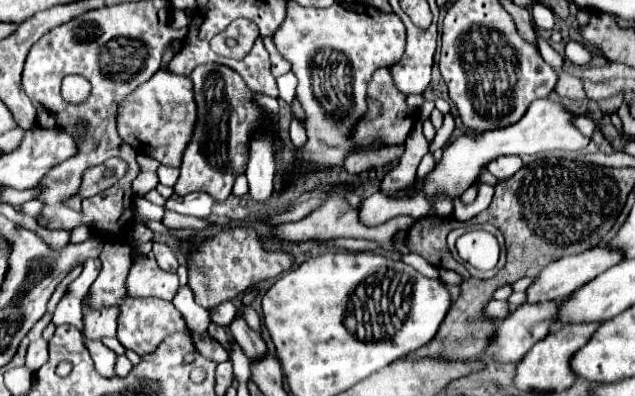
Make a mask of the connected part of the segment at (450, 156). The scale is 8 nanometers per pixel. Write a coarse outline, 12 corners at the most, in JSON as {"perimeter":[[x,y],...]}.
{"perimeter":[[549,98],[511,126],[461,134],[439,164],[415,178],[423,192],[455,202],[505,154],[577,150],[571,112]]}

